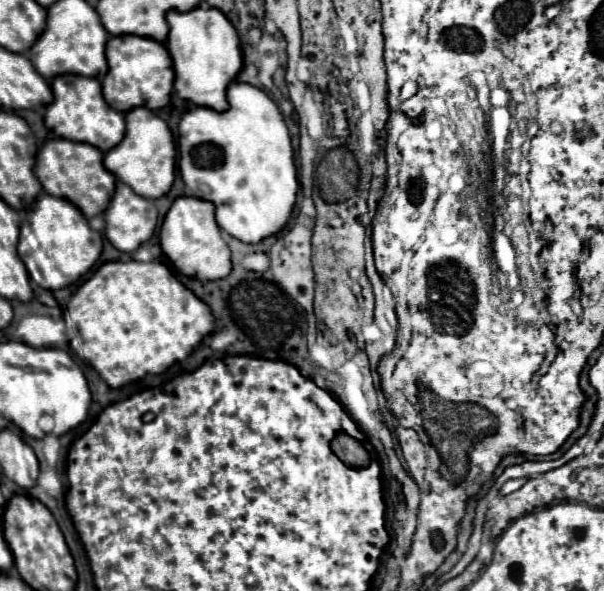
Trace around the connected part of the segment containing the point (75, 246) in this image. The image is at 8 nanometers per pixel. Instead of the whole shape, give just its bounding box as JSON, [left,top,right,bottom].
[17,192,103,290]

